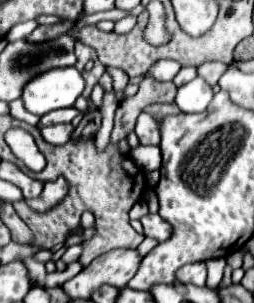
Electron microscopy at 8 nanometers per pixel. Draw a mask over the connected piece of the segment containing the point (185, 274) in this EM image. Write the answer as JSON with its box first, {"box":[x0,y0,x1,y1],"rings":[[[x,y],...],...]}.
{"box":[175,262,207,286],"rings":[[[205,262],[187,264],[187,266],[179,268],[179,272],[175,272],[177,282],[181,282],[181,284],[193,284],[193,286],[205,286],[205,276],[207,276]]]}

